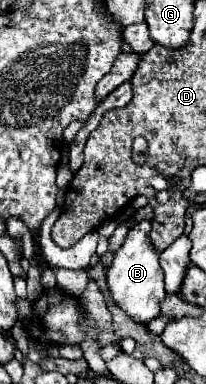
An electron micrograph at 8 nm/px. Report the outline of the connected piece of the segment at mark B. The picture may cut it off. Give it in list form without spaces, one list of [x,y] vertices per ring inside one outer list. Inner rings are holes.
[[[143,219],[139,221],[115,253],[115,261],[111,269],[107,271],[107,285],[115,299],[115,303],[137,323],[147,323],[159,315],[159,301],[165,297],[165,281],[163,281],[163,269],[159,265],[159,251],[149,243],[149,231],[151,221]]]

